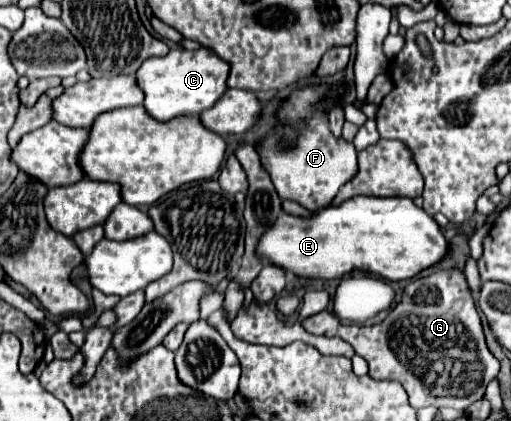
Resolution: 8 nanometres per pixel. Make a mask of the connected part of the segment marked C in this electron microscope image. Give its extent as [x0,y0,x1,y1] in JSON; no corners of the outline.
[136,47,230,121]

